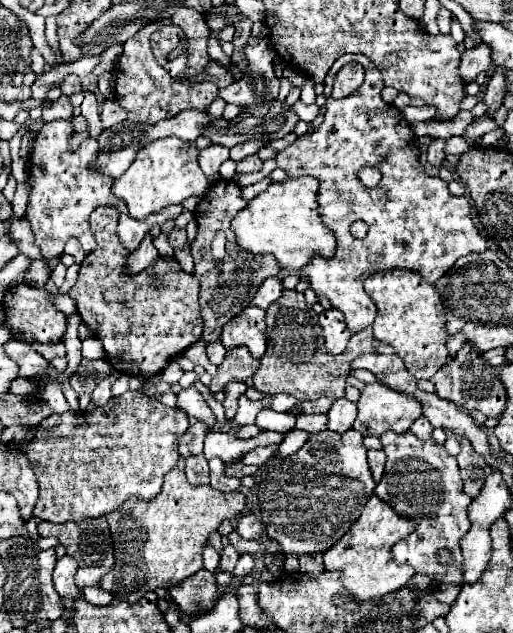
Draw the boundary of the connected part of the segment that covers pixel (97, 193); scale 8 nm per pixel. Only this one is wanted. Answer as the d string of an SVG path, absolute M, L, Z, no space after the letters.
M58 119L44 123L42 129L36 135L34 149L30 153L30 203L26 209L26 219L32 225L34 231L34 243L38 245L44 259L56 259L64 253L64 245L70 237L76 237L86 253L92 253L96 249L95 237L90 233L90 213L98 206L114 205L120 209L120 223L118 223L118 237L126 245L126 249L134 251L138 249L142 237L150 231L152 225L162 225L166 219L176 219L182 213L182 205L172 205L168 209L162 209L160 213L152 213L146 219L132 219L128 215L128 207L122 199L116 199L112 191L114 179L94 171L92 163L98 153L98 141L96 139L84 139L78 149L70 149L70 139L74 137L72 121L70 119Z

